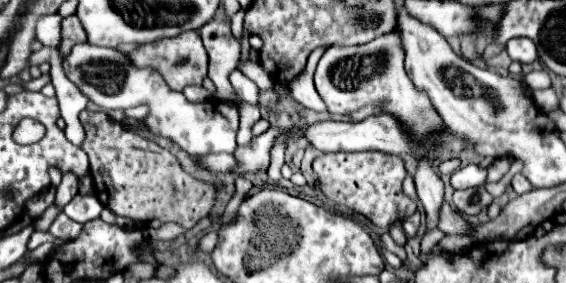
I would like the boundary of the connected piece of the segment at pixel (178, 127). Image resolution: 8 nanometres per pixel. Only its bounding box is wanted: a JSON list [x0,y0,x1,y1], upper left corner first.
[62,42,238,156]

